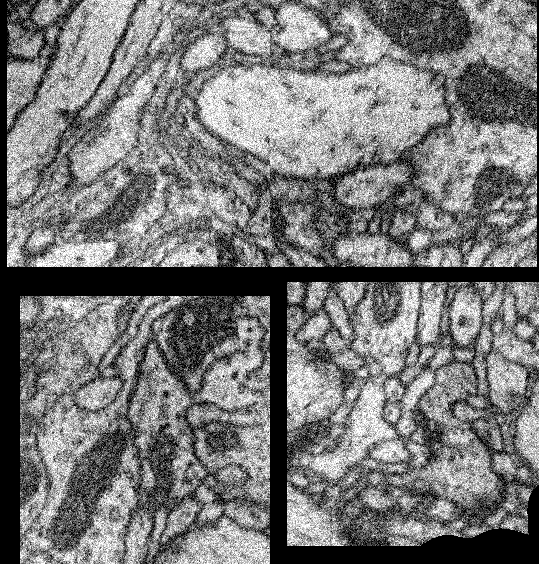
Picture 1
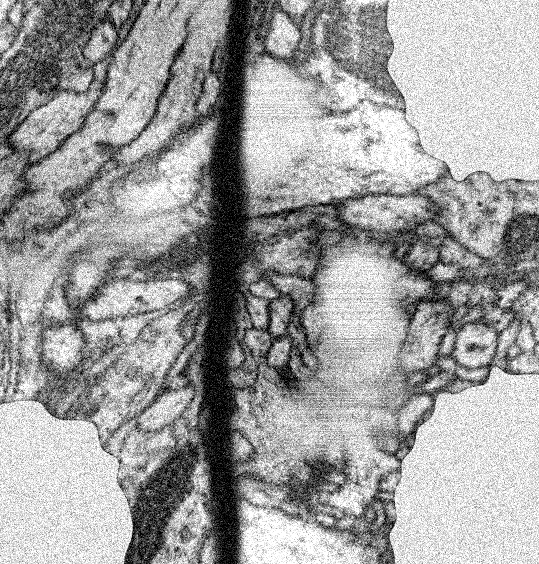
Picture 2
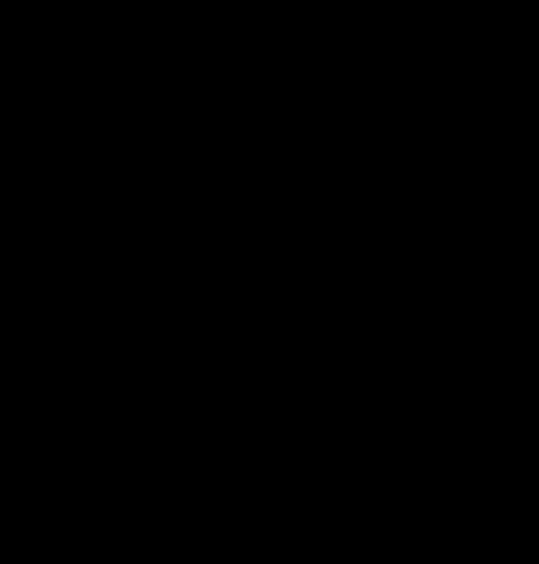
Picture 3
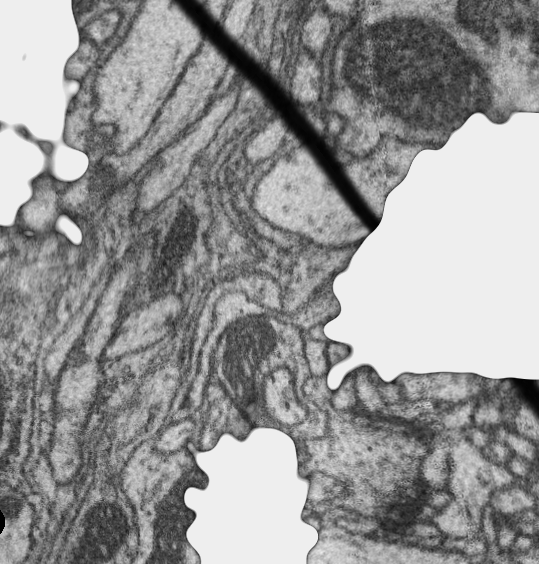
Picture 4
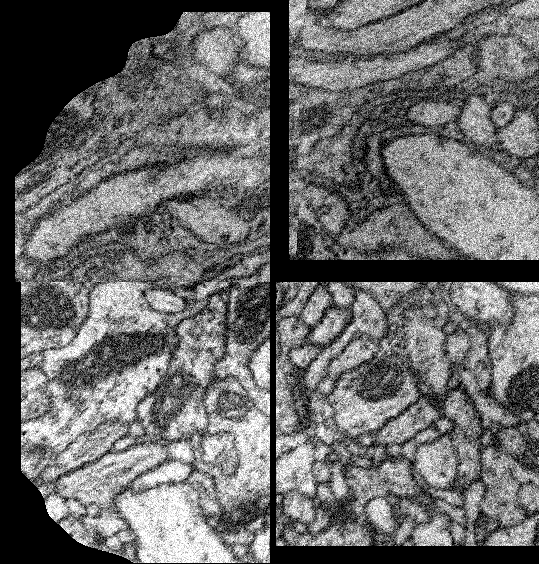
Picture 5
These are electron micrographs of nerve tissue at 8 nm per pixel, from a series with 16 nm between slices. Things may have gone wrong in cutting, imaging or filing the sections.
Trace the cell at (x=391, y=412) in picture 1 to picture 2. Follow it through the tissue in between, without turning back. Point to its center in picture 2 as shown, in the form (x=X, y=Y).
(x=389, y=444)

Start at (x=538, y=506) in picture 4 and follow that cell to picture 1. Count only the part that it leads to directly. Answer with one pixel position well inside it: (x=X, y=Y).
(x=421, y=454)

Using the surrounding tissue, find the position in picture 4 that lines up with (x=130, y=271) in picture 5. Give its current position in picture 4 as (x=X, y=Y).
(x=130, y=428)

